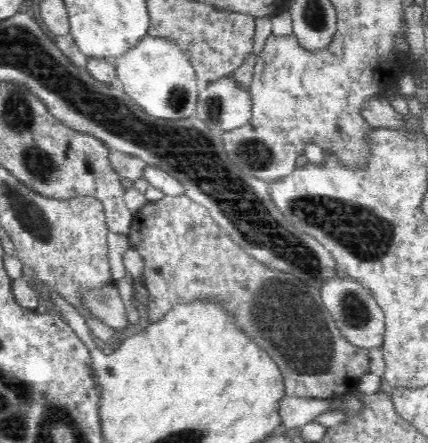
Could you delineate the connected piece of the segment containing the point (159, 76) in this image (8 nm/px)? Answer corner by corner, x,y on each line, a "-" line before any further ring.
147,35
125,55
113,57
111,62
116,65
117,83
148,115
169,120
196,116
201,85
188,54
175,41

